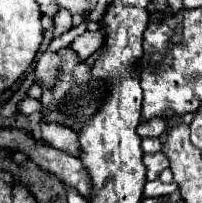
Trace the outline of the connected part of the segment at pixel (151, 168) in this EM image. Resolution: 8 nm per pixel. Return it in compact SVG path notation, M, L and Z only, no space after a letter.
M158 152L158 154L144 154L144 164L146 164L146 178L148 180L156 180L160 176L160 172L170 166L168 158L162 152Z

